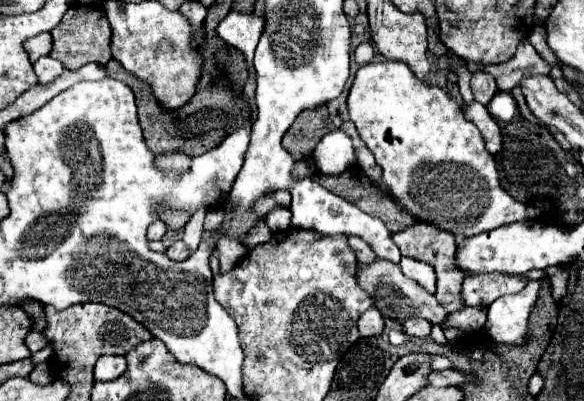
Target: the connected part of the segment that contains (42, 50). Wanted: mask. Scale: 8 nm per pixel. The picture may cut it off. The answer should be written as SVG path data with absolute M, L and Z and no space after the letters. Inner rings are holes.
M40 33L40 35L36 35L36 37L26 39L26 41L24 41L24 49L26 49L28 57L30 57L30 63L34 63L34 61L38 61L40 57L48 55L50 49L52 49L52 37L50 37L50 33Z

